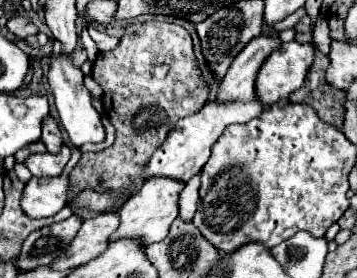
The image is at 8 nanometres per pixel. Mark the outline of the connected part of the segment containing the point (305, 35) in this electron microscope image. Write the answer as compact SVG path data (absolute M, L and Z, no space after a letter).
M305 16L305 18L295 26L295 30L297 30L297 36L295 36L297 42L305 44L305 42L313 40L313 26L311 26L311 18L309 18L309 16Z

